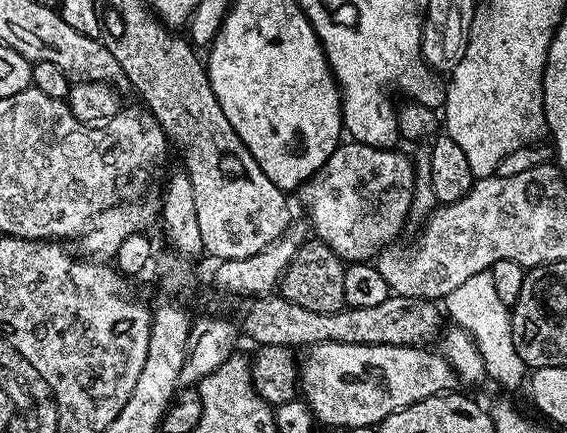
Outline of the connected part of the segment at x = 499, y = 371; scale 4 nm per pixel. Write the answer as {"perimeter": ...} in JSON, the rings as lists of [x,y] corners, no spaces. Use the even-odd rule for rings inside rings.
{"perimeter":[[[491,270],[478,272],[456,287],[455,291],[443,298],[442,305],[447,316],[451,316],[459,328],[468,330],[472,335],[480,349],[481,358],[484,359],[487,378],[491,382],[494,380],[508,389],[516,389],[525,384],[528,370],[516,351],[515,340],[512,339],[512,311],[500,300]]]}

